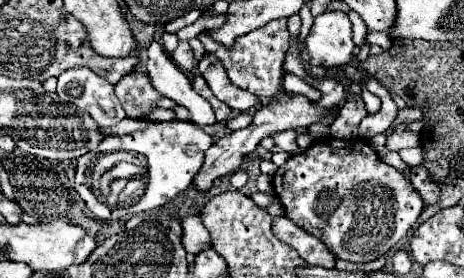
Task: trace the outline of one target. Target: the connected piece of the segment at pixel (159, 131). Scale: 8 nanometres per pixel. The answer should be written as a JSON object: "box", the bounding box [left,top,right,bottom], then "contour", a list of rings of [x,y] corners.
{"box":[99,120,213,214],"contour":[[[171,120],[171,122],[151,124],[151,126],[143,128],[143,130],[137,130],[137,132],[125,134],[125,136],[107,136],[99,144],[99,152],[127,150],[127,152],[139,152],[139,154],[147,156],[147,170],[149,170],[147,192],[143,194],[143,198],[139,198],[139,202],[125,208],[127,214],[139,214],[139,212],[147,212],[147,210],[165,206],[179,192],[187,190],[189,184],[193,182],[195,174],[203,166],[203,152],[211,144],[213,144],[211,136],[207,132],[203,132],[201,128],[197,128],[195,124]]]}

